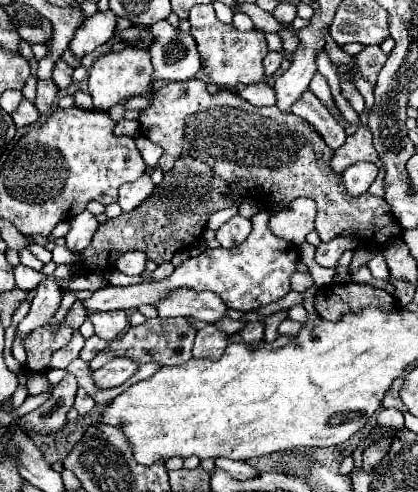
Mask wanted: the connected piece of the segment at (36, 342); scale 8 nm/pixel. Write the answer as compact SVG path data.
M54 326L38 328L24 340L24 348L28 354L24 368L28 368L30 372L46 372L52 354L62 346L66 346L74 334L74 330L68 326L60 328L58 334L54 334L52 330Z

